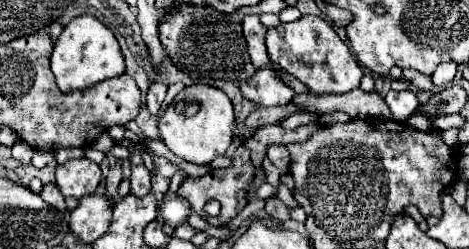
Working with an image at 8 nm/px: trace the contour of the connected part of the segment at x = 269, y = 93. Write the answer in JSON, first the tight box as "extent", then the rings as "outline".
{"extent":[240,67,294,107],"outline":[[[272,67],[258,69],[250,79],[242,81],[240,91],[258,107],[286,105],[294,97],[294,91],[274,75]]]}

